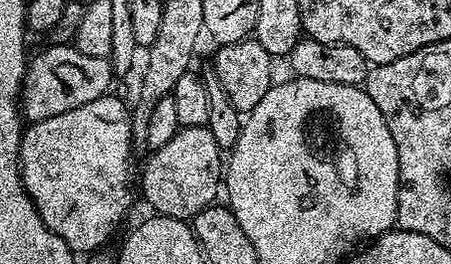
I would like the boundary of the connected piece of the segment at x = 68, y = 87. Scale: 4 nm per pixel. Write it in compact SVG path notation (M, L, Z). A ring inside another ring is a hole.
M75 45L48 46L37 58L29 61L24 72L24 89L20 91L20 108L29 123L41 122L50 116L62 116L70 108L82 108L90 100L98 100L113 89L112 63L106 58L86 56Z

